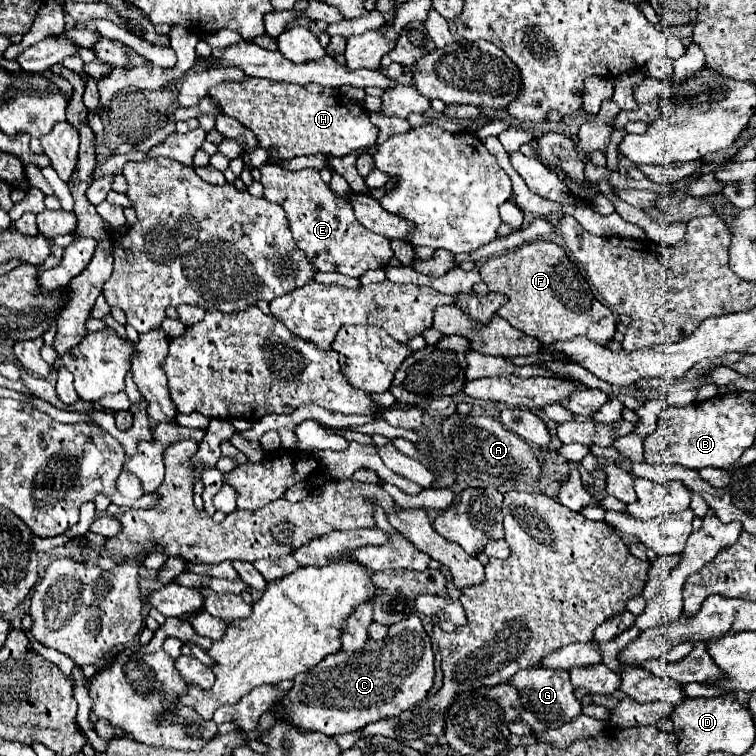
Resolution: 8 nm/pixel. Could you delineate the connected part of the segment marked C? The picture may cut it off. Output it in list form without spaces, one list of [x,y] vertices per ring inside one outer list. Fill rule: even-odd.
[[[412,614],[410,618],[390,626],[384,640],[368,640],[360,652],[336,652],[326,656],[318,666],[294,678],[294,688],[288,698],[282,700],[278,712],[290,722],[294,728],[302,732],[324,732],[328,736],[356,732],[366,724],[378,722],[382,718],[400,716],[400,712],[416,706],[426,698],[428,690],[434,682],[434,654],[430,646],[430,638],[422,626],[422,620]]]

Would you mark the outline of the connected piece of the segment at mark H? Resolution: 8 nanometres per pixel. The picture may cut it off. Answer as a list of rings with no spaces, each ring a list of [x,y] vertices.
[[[244,78],[240,82],[222,82],[214,86],[208,90],[208,96],[218,104],[222,114],[236,118],[242,126],[246,126],[256,134],[258,146],[270,150],[268,164],[278,164],[284,160],[292,160],[296,156],[312,156],[312,154],[346,156],[358,148],[372,146],[378,136],[378,128],[370,122],[368,112],[360,104],[340,96],[310,94],[306,92],[306,88],[300,88],[296,84],[272,84],[272,82],[268,84],[268,80]]]

